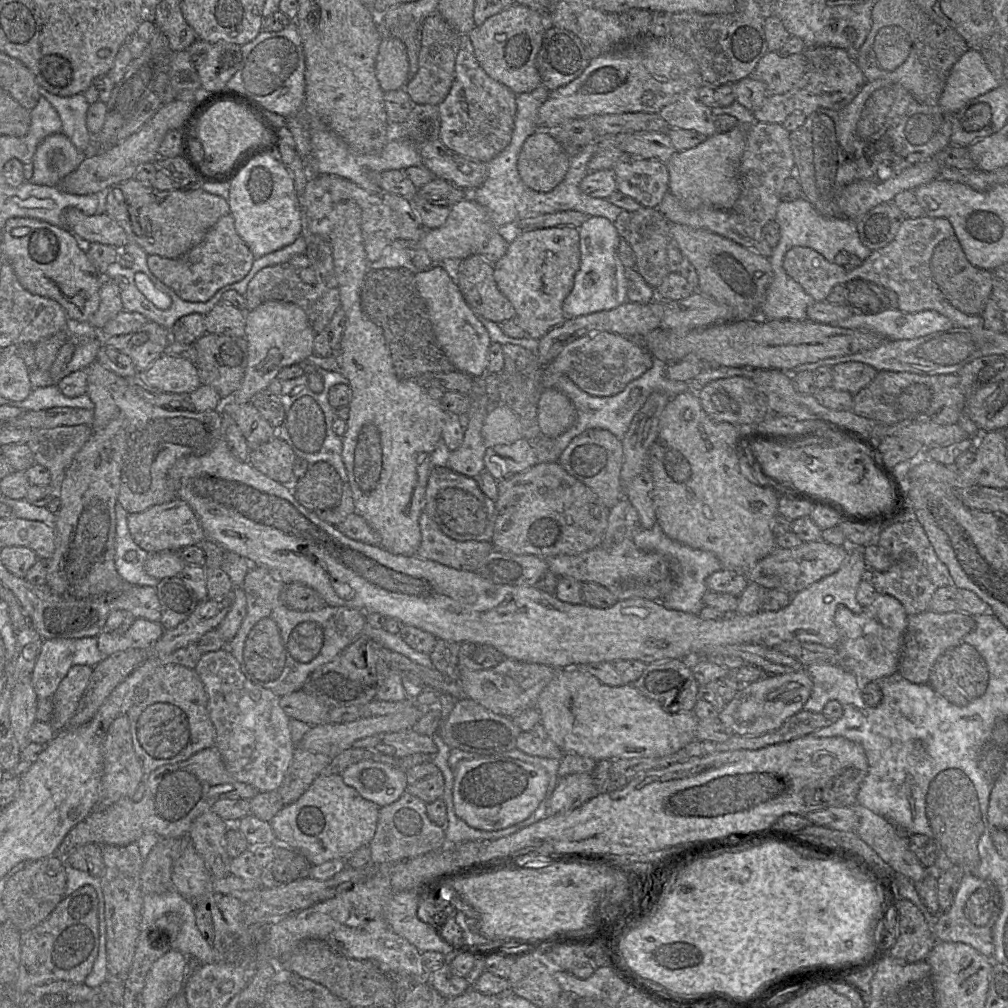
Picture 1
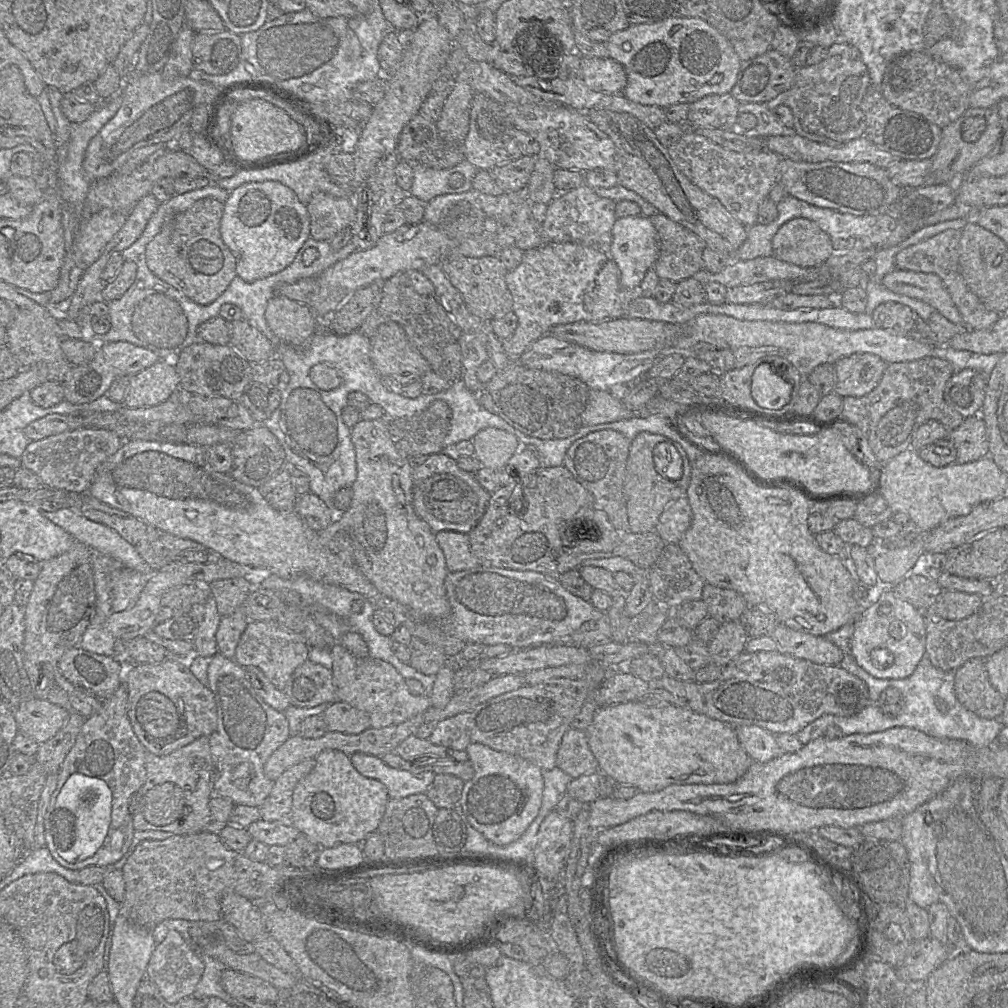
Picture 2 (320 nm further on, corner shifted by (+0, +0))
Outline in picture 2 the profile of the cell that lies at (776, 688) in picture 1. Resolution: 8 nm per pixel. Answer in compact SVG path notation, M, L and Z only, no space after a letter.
M882 587L871 599L871 604L862 609L854 621L850 653L856 663L867 673L880 679L902 679L909 677L925 656L926 626L923 612L899 598L890 587Z

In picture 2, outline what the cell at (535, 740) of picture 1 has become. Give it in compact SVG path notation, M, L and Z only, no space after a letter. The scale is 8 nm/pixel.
M570 728L564 733L556 756L556 767L572 779L599 771L584 730Z

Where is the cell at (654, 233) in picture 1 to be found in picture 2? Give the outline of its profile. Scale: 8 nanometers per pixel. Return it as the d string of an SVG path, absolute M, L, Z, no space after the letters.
M659 213L649 217L655 227L660 241L659 256L653 266L659 279L668 279L678 283L702 269L702 253L705 243L692 231Z

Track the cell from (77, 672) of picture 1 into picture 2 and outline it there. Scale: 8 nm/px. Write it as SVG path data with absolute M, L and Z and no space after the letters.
M36 698L12 709L18 731L38 744L53 738L66 724L70 715L64 708Z

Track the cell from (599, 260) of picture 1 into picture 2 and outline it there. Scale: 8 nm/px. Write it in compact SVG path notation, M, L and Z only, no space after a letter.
M639 214L616 219L608 255L619 268L620 285L625 291L638 294L639 284L646 272L653 268L659 256L659 249L659 236L649 217Z

